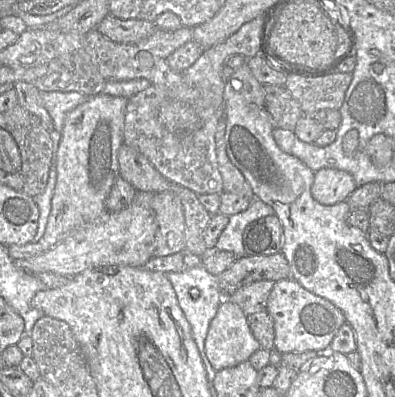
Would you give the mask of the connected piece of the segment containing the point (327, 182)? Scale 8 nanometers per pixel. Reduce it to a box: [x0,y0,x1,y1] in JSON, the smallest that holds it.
[311,168,356,205]

